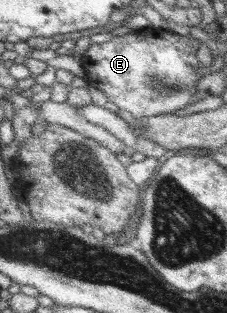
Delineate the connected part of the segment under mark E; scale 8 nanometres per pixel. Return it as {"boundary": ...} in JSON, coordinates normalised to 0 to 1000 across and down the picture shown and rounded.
{"boundary":[[[670,80],[617,102],[568,102],[546,112],[493,115],[485,131],[396,141],[357,182],[374,220],[374,252],[392,268],[454,291],[476,316],[476,339],[507,351],[542,348],[581,361],[590,383],[683,367],[758,364],[828,332],[855,329],[846,310],[863,297],[872,252],[859,240],[885,201],[863,185],[885,131],[855,125],[837,109],[793,109],[674,89]]]}

